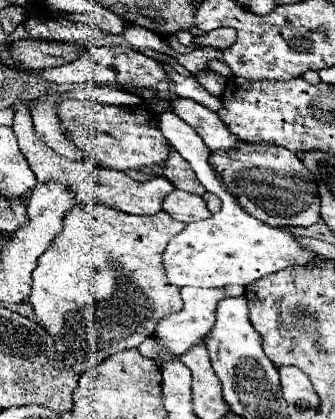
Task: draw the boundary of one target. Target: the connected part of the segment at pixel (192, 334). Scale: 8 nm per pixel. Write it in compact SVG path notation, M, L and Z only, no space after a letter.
M225 286L225 288L181 288L181 298L183 298L183 308L167 318L163 318L157 324L155 336L175 354L183 354L185 350L189 350L191 346L205 342L207 332L213 328L215 324L215 306L221 298L225 296L237 296L243 294L245 288L243 286Z

